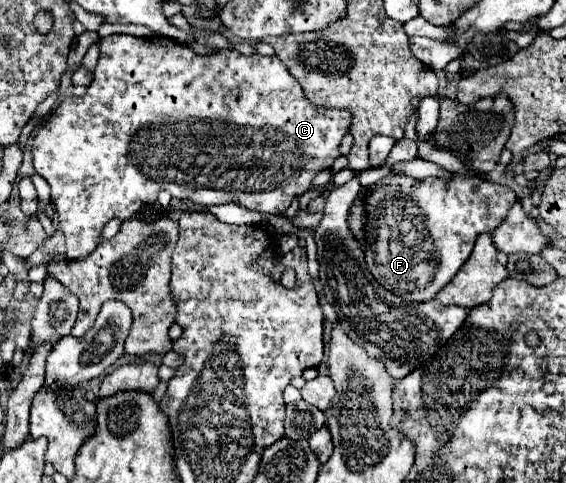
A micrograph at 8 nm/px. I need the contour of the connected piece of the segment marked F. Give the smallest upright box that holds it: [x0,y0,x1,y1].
[365,174,517,302]

